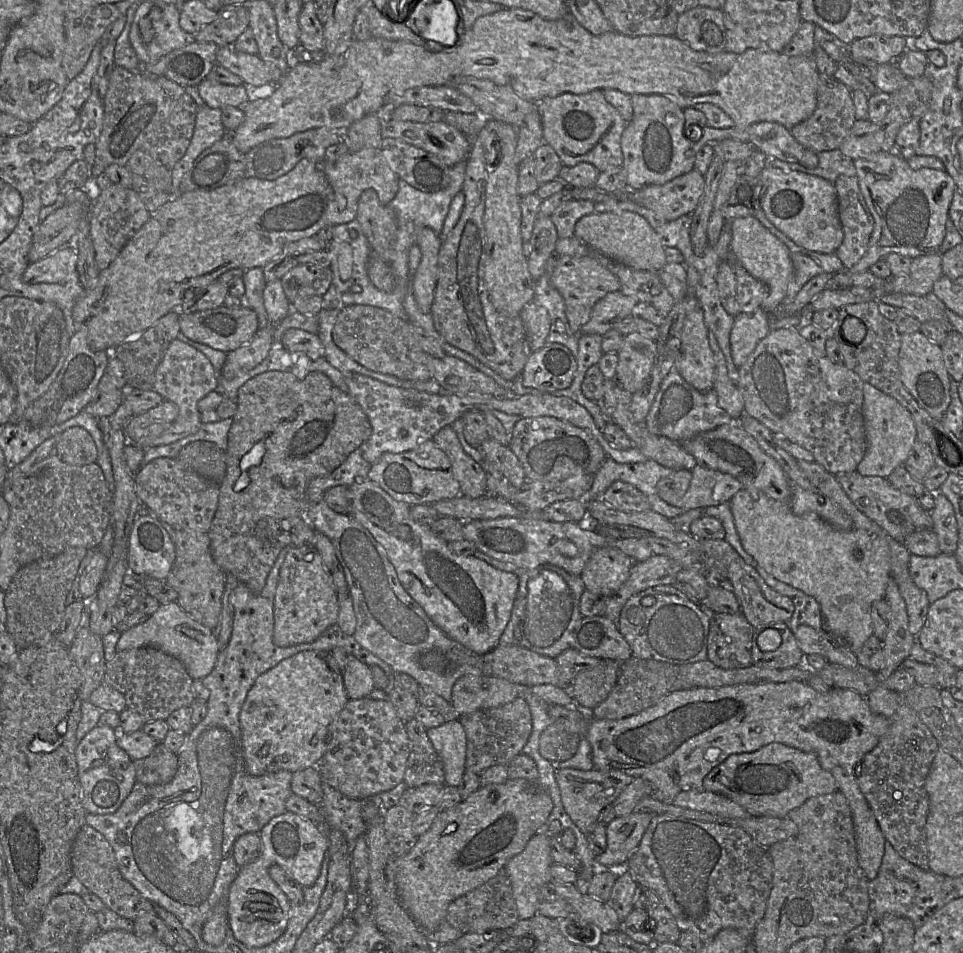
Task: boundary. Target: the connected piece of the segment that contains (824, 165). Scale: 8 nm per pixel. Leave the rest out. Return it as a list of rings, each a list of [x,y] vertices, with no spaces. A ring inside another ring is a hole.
[[[840,148],[823,151],[818,155],[819,164],[815,168],[807,168],[799,164],[803,168],[803,173],[818,176],[833,183],[839,176],[857,176],[854,160],[844,155]]]

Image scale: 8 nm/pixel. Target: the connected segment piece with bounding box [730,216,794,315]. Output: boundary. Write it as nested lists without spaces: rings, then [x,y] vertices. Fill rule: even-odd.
[[[737,217],[731,221],[730,249],[739,263],[766,288],[761,309],[770,315],[779,311],[788,297],[788,288],[794,274],[794,266],[788,247],[756,217]]]

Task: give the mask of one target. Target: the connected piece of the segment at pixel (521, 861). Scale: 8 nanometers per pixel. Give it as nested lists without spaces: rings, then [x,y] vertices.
[[[541,830],[530,838],[521,853],[504,866],[519,919],[528,919],[538,913],[540,890],[548,882],[548,870],[552,863],[551,837]]]

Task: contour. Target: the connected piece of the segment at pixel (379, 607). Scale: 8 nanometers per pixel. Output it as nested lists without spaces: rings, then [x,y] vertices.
[[[357,449],[330,475],[313,479],[305,492],[306,519],[315,531],[324,534],[333,545],[353,602],[357,621],[353,636],[356,641],[389,665],[394,672],[413,677],[420,685],[430,687],[436,694],[450,702],[456,680],[466,674],[479,675],[481,670],[468,664],[459,665],[446,672],[435,672],[421,667],[418,657],[424,652],[437,650],[447,655],[453,649],[467,648],[448,637],[407,593],[385,549],[369,530],[351,515],[337,513],[324,500],[325,492],[332,487],[350,487],[356,482],[366,480],[370,467],[371,464]]]

